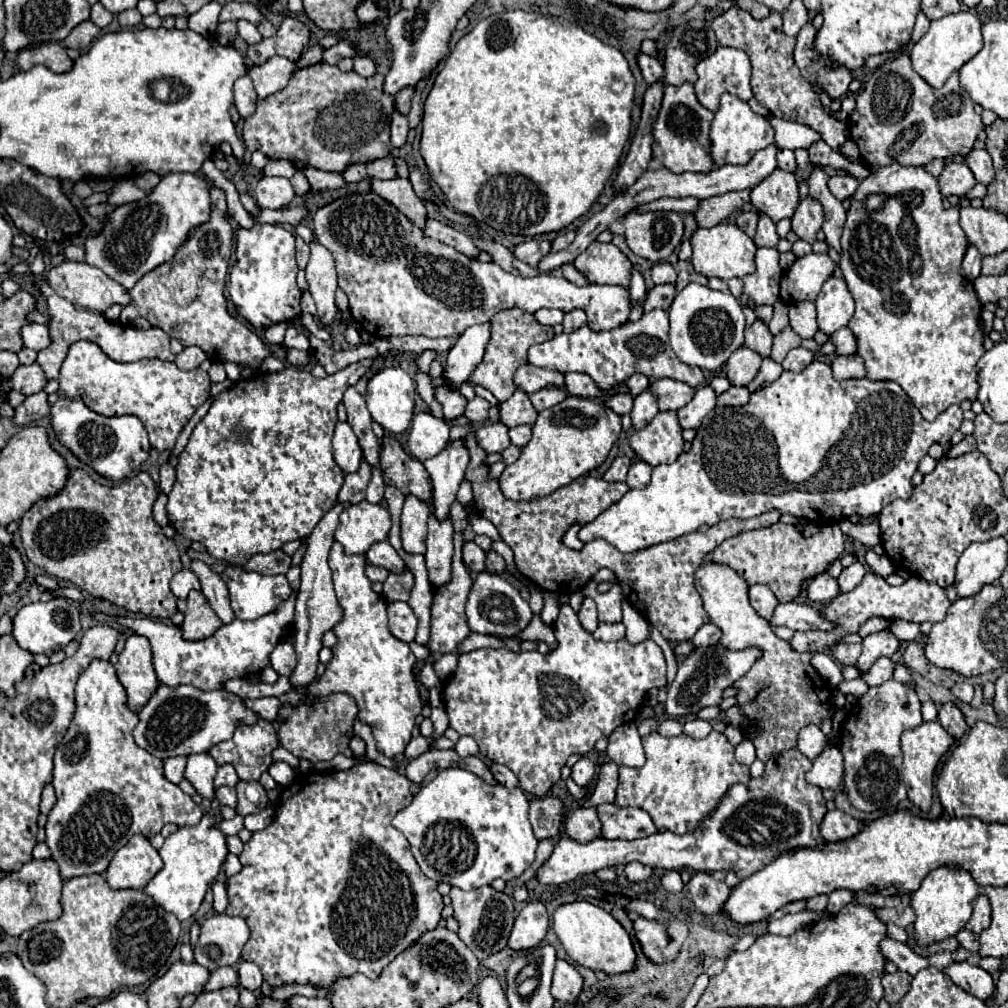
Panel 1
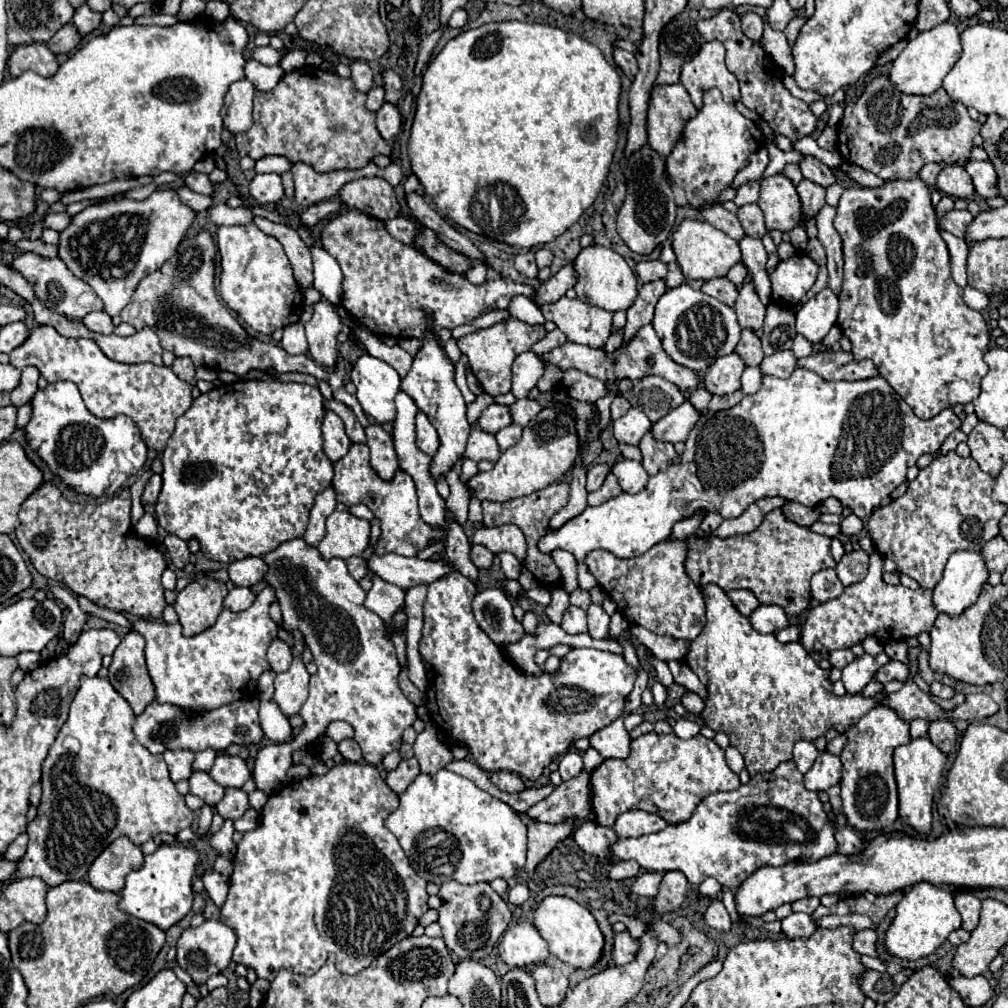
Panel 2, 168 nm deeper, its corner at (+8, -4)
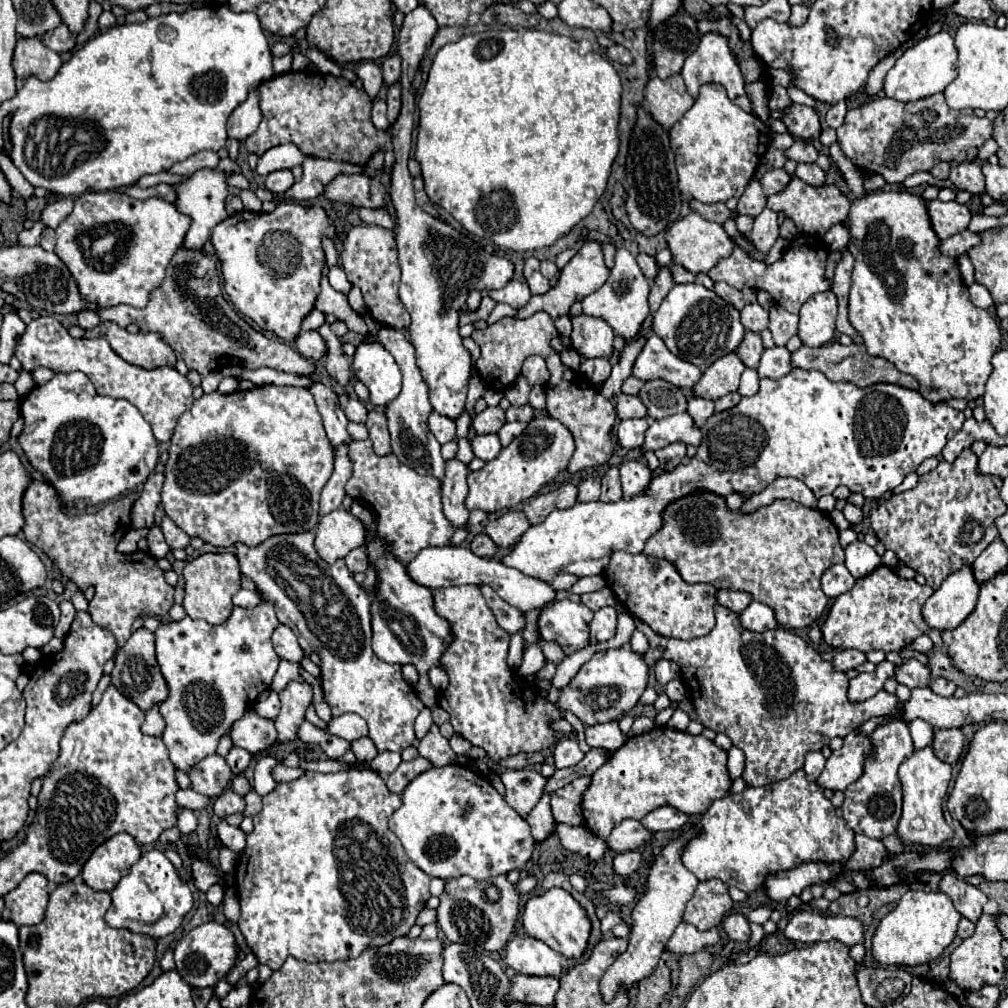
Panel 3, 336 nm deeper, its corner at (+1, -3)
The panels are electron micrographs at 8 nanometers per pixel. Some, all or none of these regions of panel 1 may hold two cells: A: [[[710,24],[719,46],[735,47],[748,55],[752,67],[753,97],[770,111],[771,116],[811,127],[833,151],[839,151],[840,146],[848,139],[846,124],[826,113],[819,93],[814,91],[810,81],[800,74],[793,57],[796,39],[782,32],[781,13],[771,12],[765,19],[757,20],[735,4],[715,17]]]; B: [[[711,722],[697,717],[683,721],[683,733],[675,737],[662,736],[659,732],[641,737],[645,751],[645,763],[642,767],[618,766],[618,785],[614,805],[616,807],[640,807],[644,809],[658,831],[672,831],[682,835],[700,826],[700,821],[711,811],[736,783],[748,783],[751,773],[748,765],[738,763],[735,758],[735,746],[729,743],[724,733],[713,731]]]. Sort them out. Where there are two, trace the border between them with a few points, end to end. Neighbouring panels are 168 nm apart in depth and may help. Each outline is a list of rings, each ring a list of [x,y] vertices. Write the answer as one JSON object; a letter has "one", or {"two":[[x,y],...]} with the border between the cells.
{"A":"one","B":{"two":[[712,730],[702,738],[694,738],[683,733]]}}

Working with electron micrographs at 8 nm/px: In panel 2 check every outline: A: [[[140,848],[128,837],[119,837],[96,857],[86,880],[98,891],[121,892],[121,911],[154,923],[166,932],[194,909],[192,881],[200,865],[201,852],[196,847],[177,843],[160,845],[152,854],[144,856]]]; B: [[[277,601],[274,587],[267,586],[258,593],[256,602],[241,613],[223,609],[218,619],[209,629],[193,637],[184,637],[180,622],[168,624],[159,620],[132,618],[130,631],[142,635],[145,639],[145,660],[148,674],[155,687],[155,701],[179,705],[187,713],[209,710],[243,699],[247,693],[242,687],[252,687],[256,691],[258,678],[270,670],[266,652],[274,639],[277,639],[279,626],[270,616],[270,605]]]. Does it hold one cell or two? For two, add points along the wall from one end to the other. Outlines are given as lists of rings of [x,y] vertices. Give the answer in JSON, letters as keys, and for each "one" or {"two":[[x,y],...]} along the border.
{"A":{"two":[[145,856],[143,858],[143,865],[133,870],[125,878],[121,891]]},"B":"one"}

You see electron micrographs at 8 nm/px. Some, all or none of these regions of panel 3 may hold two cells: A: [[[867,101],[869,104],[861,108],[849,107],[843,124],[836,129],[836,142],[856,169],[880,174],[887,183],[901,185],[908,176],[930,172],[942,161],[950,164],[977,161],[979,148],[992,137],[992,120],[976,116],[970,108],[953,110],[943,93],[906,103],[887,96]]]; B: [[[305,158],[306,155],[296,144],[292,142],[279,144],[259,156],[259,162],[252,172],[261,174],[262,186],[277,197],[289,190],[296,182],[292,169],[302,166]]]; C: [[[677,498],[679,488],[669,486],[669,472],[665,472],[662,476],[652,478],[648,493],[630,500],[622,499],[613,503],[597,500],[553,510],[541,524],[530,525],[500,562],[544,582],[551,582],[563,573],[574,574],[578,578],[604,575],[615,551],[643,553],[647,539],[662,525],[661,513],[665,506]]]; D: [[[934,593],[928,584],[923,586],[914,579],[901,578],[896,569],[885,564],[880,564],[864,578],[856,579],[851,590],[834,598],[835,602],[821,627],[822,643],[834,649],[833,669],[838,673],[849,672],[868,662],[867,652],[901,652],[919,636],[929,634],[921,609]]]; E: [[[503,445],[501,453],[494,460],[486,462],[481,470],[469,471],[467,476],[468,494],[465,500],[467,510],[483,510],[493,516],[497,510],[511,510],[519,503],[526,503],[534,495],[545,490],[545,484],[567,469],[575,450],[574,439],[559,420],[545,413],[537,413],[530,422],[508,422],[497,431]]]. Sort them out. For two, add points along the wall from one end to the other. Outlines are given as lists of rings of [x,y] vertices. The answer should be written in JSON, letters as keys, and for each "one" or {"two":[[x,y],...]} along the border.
{"A":"one","B":{"two":[[291,169],[276,169],[262,179]]},"C":"one","D":{"two":[[834,650],[836,648],[853,648],[865,654]]},"E":{"two":[[527,423],[520,434],[504,447]]}}

